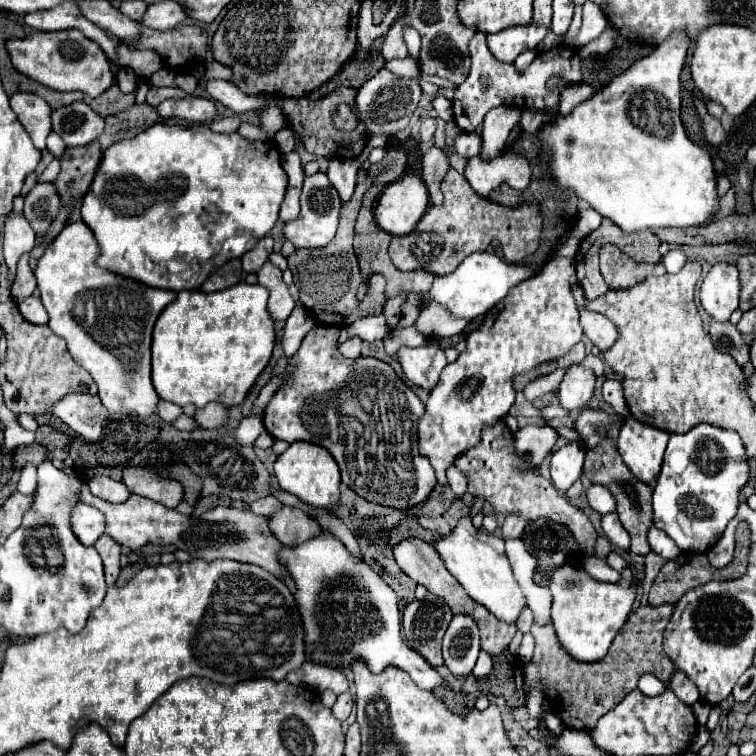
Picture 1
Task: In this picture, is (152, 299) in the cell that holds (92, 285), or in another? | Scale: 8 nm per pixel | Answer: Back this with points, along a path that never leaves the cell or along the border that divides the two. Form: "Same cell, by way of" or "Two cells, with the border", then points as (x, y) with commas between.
Same cell, by way of (122, 290)

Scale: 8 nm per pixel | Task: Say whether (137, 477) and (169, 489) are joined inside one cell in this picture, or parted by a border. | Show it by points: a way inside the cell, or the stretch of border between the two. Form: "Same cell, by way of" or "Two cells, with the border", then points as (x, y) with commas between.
Same cell, by way of (152, 489)

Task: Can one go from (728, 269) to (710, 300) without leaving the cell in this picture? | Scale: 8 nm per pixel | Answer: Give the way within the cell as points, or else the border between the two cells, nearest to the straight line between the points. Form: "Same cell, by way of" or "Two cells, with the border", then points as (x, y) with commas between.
Same cell, by way of (722, 288)

